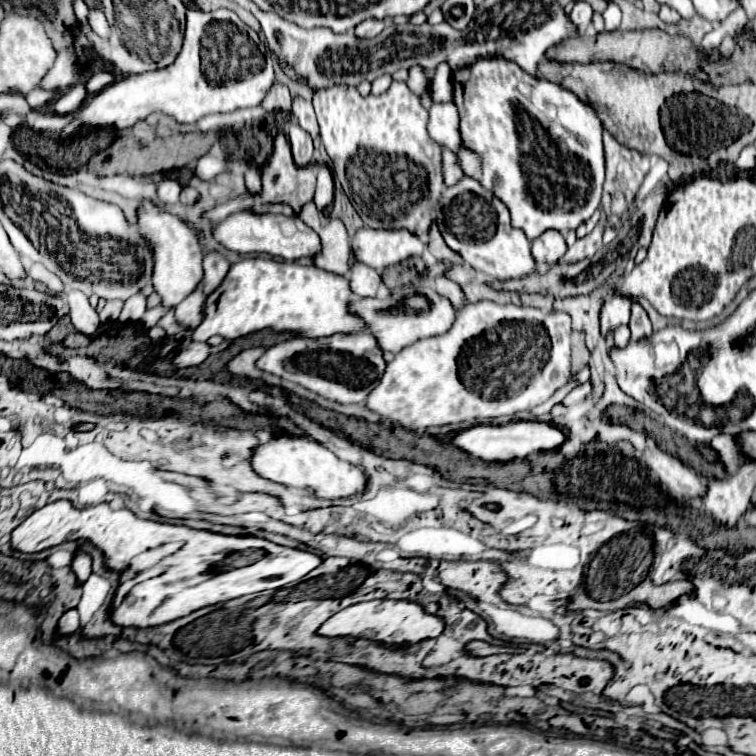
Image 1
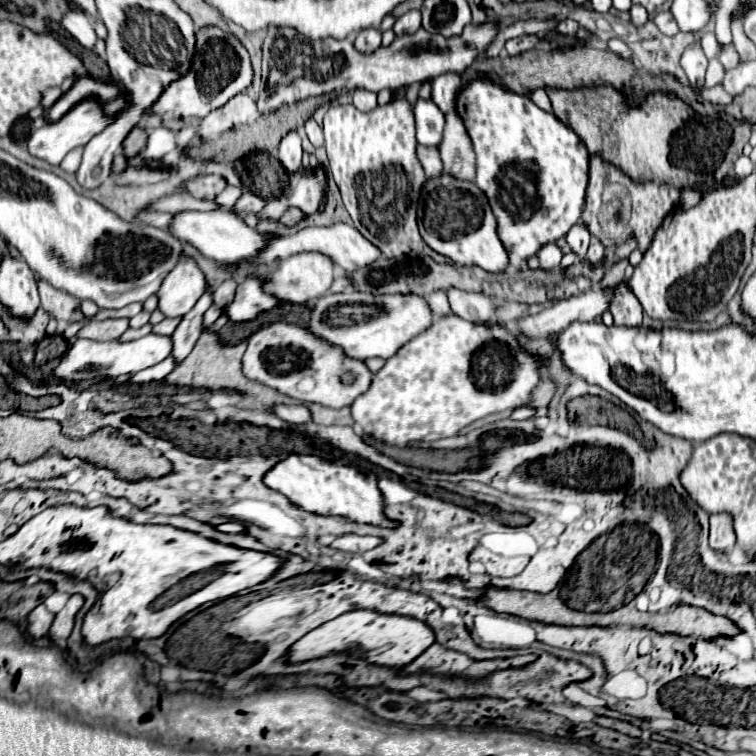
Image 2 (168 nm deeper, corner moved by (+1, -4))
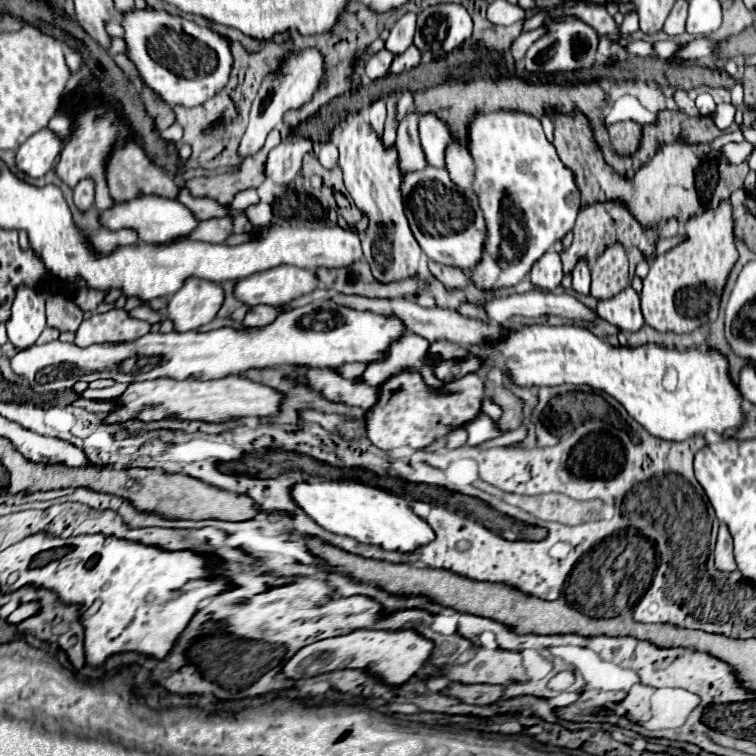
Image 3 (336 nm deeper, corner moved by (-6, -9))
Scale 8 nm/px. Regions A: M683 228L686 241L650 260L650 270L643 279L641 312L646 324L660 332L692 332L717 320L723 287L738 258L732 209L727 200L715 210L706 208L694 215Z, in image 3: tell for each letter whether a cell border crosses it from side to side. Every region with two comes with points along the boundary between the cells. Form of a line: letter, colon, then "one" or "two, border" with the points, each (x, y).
A: one

